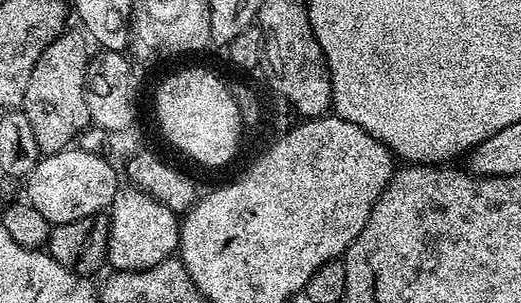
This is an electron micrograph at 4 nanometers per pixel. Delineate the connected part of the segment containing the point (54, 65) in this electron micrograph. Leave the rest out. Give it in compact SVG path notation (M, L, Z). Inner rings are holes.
M65 30L58 38L54 38L54 42L50 42L50 46L42 50L34 66L34 74L30 74L30 82L26 86L22 110L26 118L30 118L30 126L34 129L34 142L38 142L44 156L63 152L92 124L84 89L90 59L89 41L85 33L80 32Z

